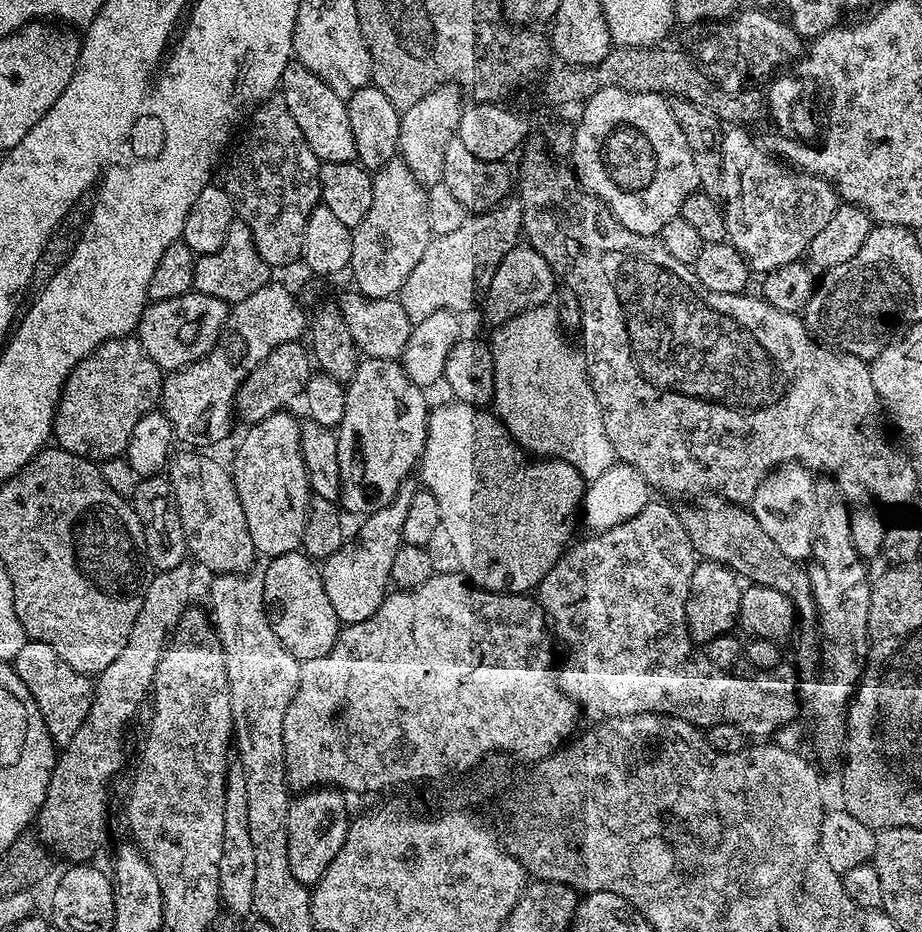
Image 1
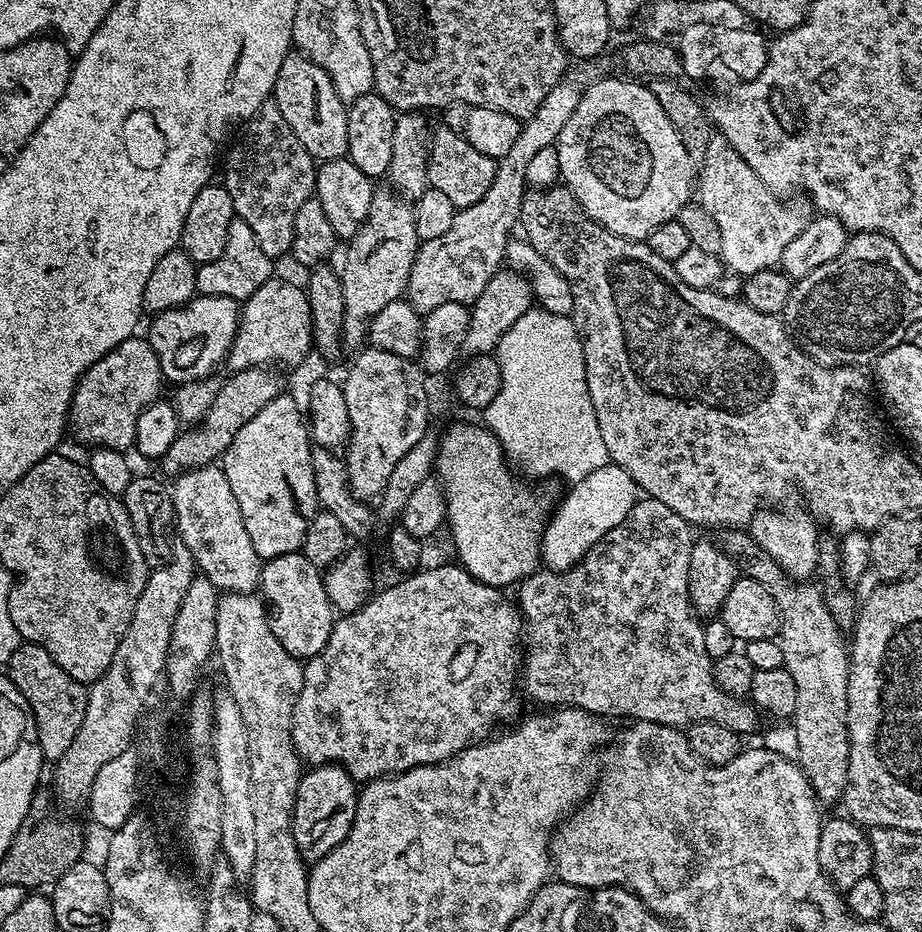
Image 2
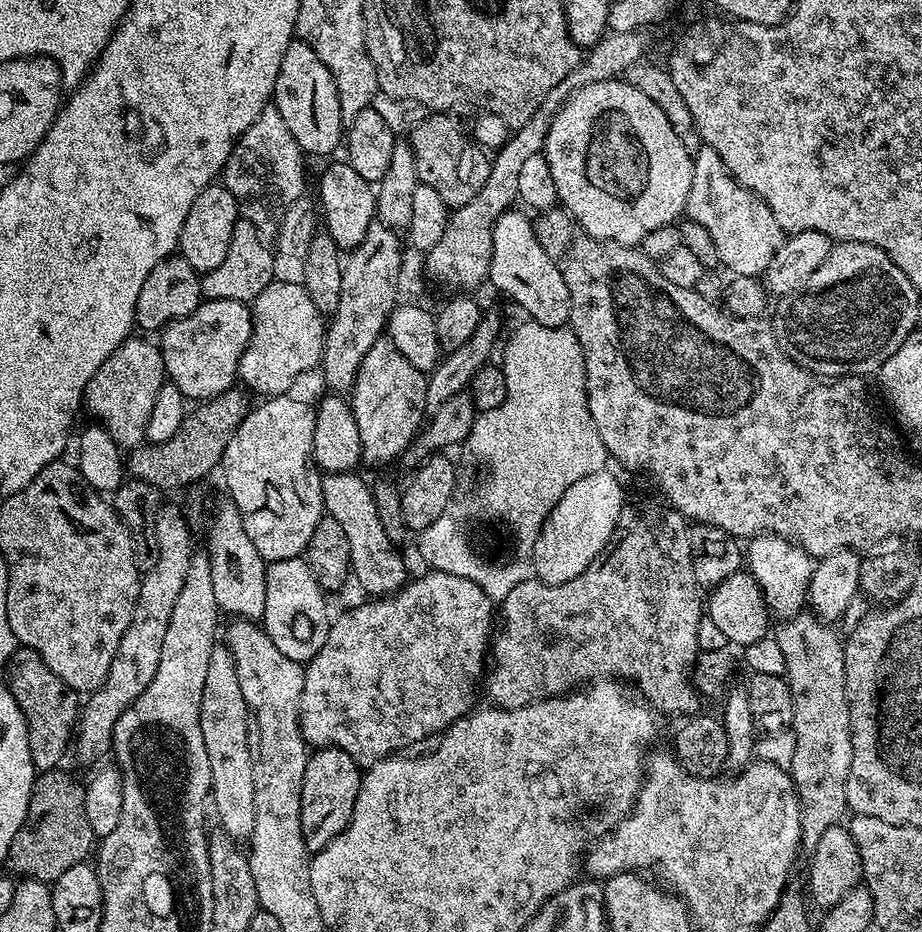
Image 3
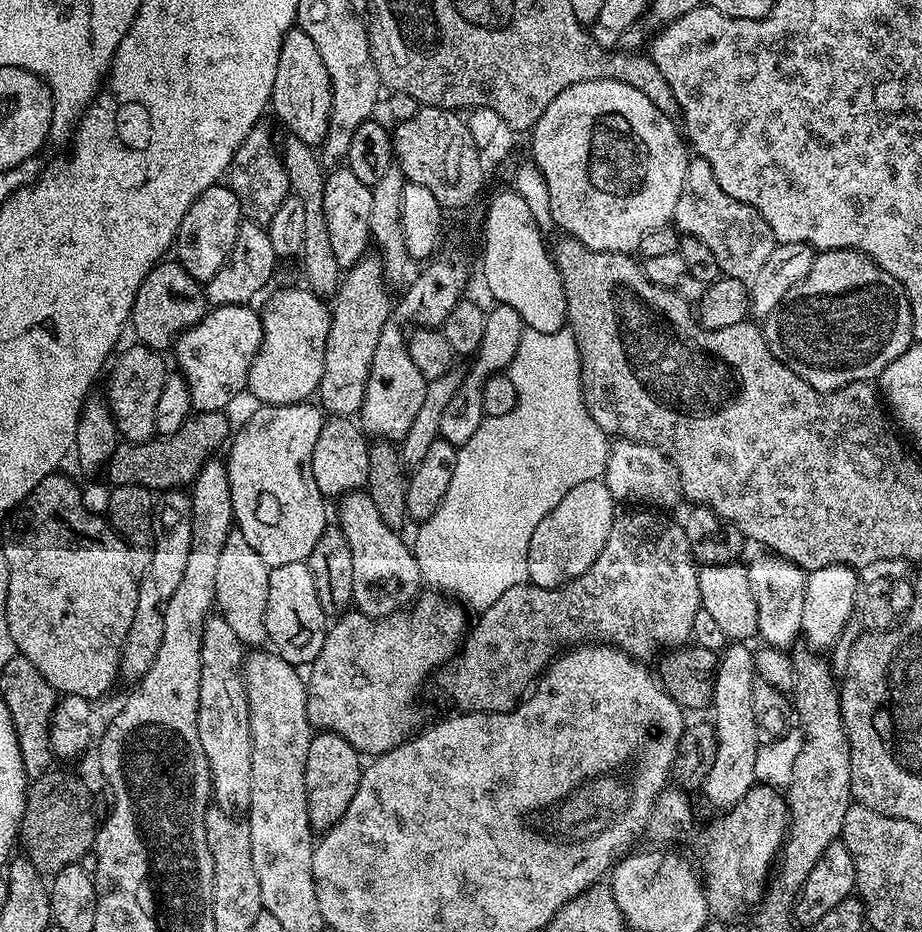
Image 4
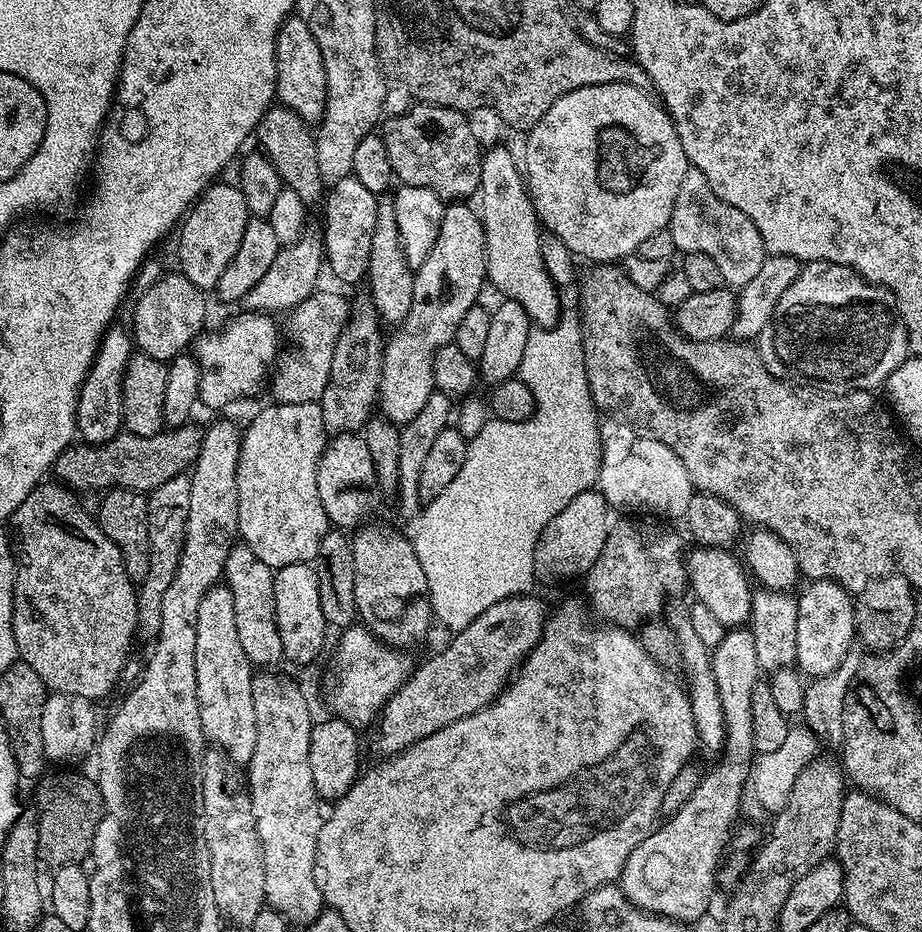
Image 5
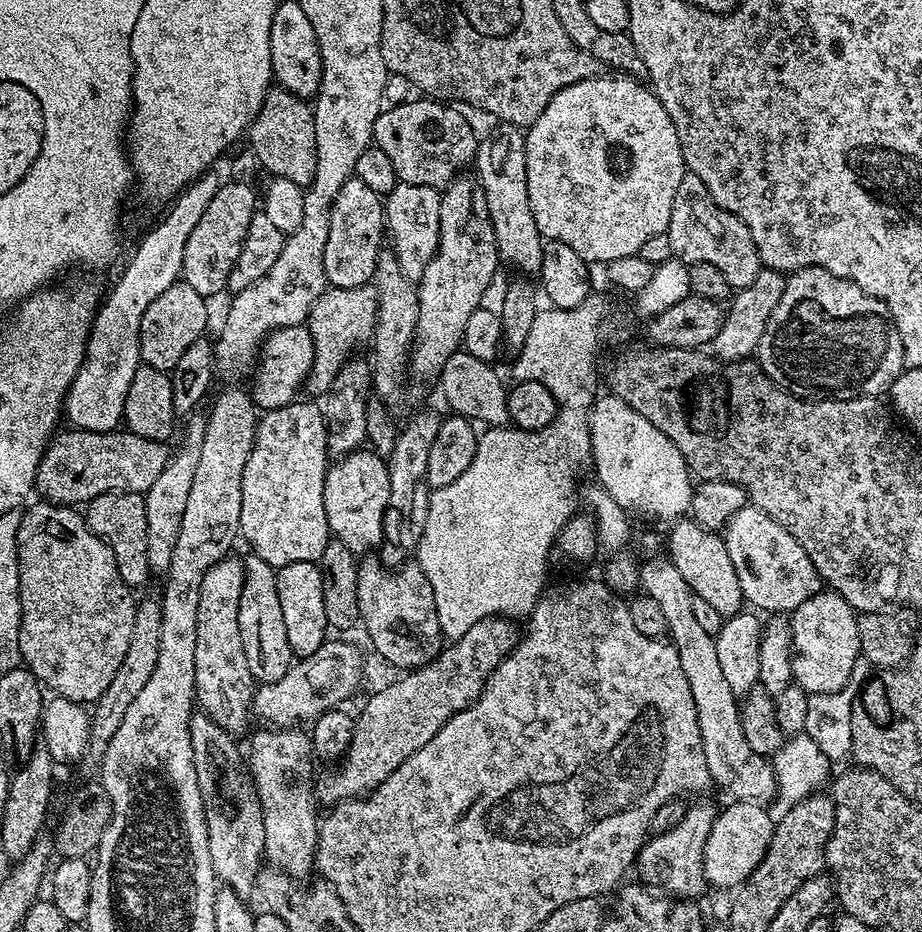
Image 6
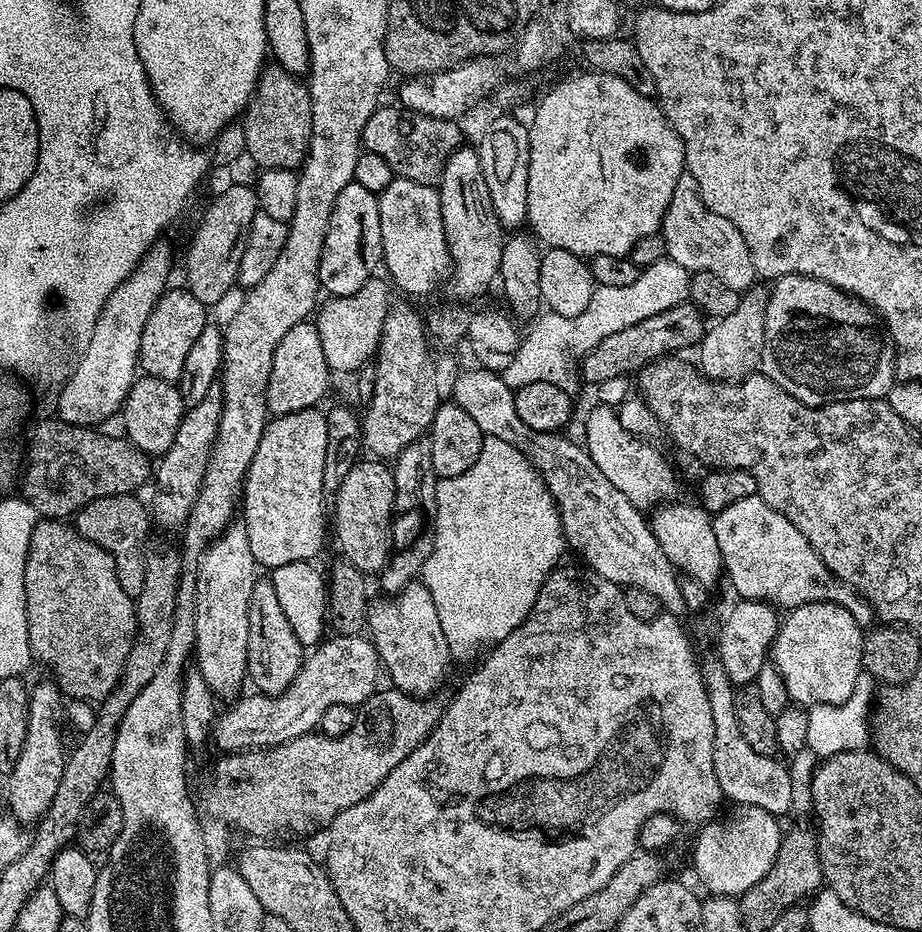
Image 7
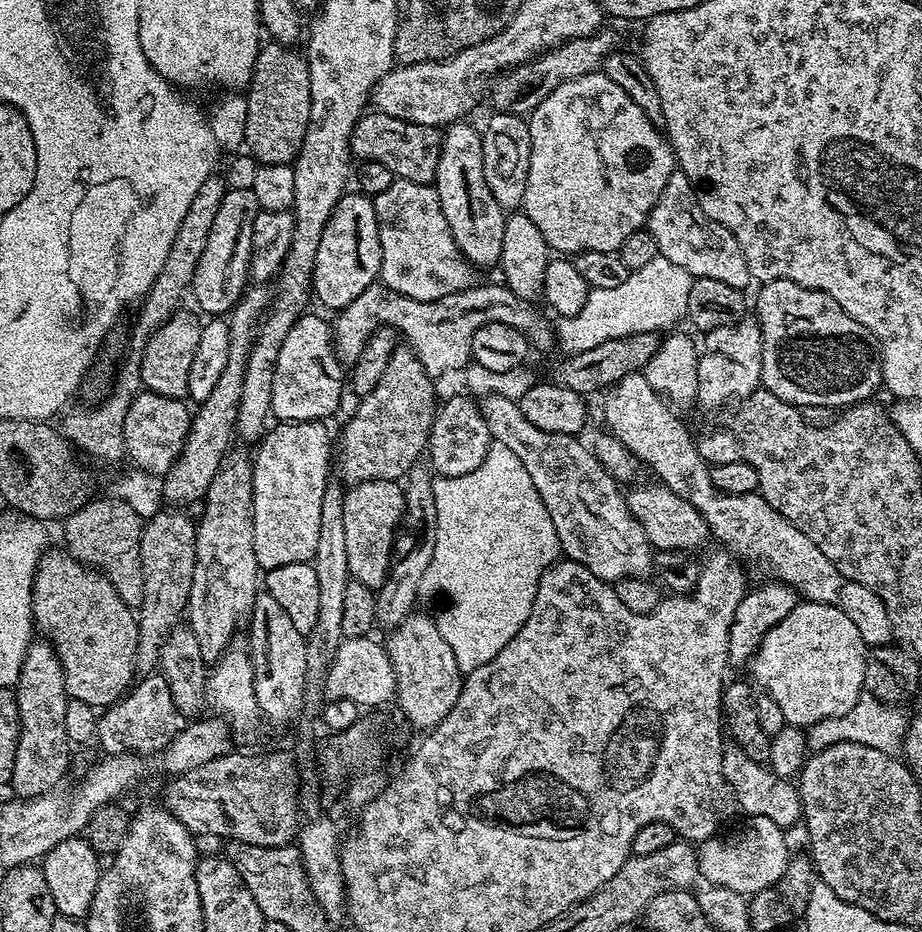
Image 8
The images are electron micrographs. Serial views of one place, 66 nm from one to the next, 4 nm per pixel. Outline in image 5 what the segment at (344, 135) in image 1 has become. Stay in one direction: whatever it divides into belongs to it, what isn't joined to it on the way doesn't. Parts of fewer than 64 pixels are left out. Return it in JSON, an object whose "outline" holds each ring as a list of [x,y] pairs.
{"outline":[[[290,14],[276,32],[276,100],[283,107],[294,110],[310,126],[319,125],[326,110],[326,66],[322,62],[322,50],[310,34],[310,26],[302,22],[298,14]]]}

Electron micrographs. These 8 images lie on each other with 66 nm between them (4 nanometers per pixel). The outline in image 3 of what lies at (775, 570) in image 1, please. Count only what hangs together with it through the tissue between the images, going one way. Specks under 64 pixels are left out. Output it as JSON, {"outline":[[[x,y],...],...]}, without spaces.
{"outline":[[[808,610],[800,611],[779,627],[774,635],[786,657],[786,679],[794,698],[791,732],[797,738],[790,775],[800,799],[800,843],[810,850],[849,811],[846,782],[850,778],[853,742],[846,702],[844,646],[833,627]]]}

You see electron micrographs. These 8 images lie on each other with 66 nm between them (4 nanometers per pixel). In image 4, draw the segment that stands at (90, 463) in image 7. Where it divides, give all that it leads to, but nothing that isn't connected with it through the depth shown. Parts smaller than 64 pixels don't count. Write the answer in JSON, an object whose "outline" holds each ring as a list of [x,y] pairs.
{"outline":[[[197,412],[188,416],[181,429],[164,437],[153,437],[144,443],[121,441],[108,460],[106,473],[111,485],[140,485],[151,492],[171,491],[189,485],[202,465],[213,455],[232,430],[227,415],[221,412]]]}

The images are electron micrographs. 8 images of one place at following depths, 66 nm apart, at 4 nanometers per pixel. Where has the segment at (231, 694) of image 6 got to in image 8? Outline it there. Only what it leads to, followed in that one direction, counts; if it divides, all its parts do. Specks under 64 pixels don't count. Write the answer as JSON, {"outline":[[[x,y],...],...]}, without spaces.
{"outline":[[[229,451],[220,469],[210,482],[208,494],[202,501],[204,517],[196,526],[196,565],[194,583],[190,586],[187,627],[198,638],[205,662],[215,662],[230,647],[236,627],[245,623],[254,606],[262,569],[254,558],[252,533],[252,465],[244,452]]]}

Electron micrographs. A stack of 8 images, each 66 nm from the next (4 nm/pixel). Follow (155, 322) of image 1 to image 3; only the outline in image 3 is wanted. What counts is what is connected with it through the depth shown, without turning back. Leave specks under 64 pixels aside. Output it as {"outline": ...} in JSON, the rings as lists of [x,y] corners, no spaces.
{"outline":[[[204,300],[186,318],[170,322],[159,333],[167,379],[178,386],[185,401],[212,400],[237,383],[240,359],[251,337],[252,309],[245,301]]]}

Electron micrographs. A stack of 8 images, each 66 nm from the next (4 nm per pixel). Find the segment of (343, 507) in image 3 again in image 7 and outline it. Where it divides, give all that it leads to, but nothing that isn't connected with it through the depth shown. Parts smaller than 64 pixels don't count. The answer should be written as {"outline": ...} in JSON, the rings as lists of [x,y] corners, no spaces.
{"outline":[[[413,582],[395,593],[391,598],[373,599],[368,605],[367,631],[372,645],[380,655],[380,662],[385,673],[392,675],[391,687],[405,692],[408,696],[427,697],[428,692],[448,672],[448,663],[453,663],[452,651],[448,649],[446,634],[442,634],[442,622],[438,622],[438,610],[430,598],[430,590],[422,582]]]}

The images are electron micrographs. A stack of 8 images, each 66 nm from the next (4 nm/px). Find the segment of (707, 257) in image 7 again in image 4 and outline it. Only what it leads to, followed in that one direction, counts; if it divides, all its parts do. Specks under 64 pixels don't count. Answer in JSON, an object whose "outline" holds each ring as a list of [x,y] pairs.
{"outline":[[[699,158],[689,159],[686,182],[682,182],[682,194],[678,194],[678,206],[672,218],[675,227],[683,235],[698,238],[698,242],[704,243],[714,253],[714,258],[718,258],[718,266],[723,275],[733,276],[739,280],[747,281],[754,276],[765,265],[766,258],[770,257],[771,251],[777,245],[774,234],[770,226],[766,226],[762,214],[758,214],[754,206],[746,206],[746,202],[738,202],[738,198],[730,198],[730,194],[726,194],[726,190],[718,186],[710,170],[710,162]]]}

